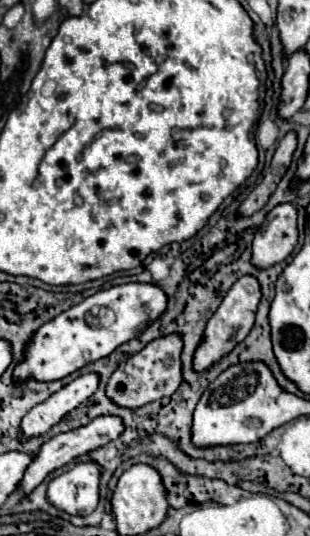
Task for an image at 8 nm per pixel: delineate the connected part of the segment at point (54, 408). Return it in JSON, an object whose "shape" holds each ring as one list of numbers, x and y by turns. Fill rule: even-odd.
{"shape":[[82,374,68,386,54,392,48,400,34,406,20,424,20,440,44,436,54,424,58,424,68,412,88,400,98,388,98,374]]}

